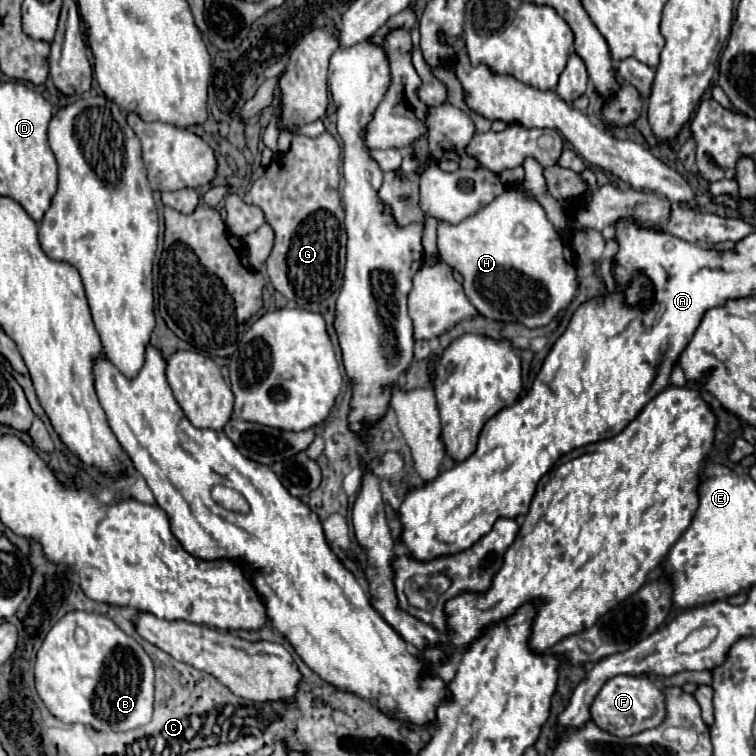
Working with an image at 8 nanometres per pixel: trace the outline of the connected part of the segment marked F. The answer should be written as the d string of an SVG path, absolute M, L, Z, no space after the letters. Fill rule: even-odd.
M614 676L596 694L590 706L590 716L590 720L604 732L614 736L634 736L662 724L666 716L664 694L648 676Z

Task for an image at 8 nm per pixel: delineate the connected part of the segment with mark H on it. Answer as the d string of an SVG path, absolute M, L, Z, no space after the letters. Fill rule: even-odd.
M508 188L508 190L504 190L504 192L502 192L500 196L496 196L486 208L478 210L474 216L462 220L460 224L448 224L448 222L442 222L442 220L440 220L436 234L438 234L438 254L440 254L440 260L446 262L446 264L450 264L454 270L458 270L458 272L462 274L462 278L464 278L464 292L466 292L468 300L474 304L474 308L476 308L484 318L498 320L498 322L520 322L520 324L524 324L524 326L528 326L528 328L540 328L540 326L546 326L552 318L556 318L556 316L572 302L572 298L574 298L576 292L578 292L576 268L572 268L572 264L574 264L574 252L572 252L572 248L570 248L570 246L560 238L560 234L554 230L554 226L550 224L550 220L548 220L548 216L546 216L546 210L542 208L542 204L540 204L534 196L530 196L528 192L524 192L524 190L518 190L518 188Z

